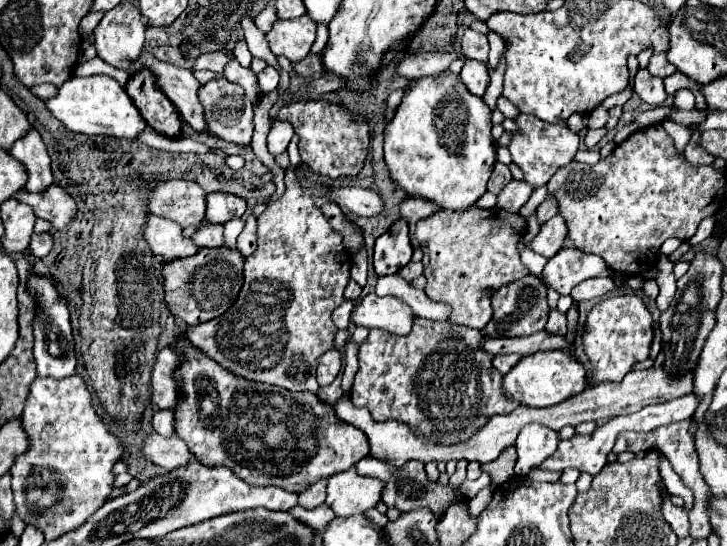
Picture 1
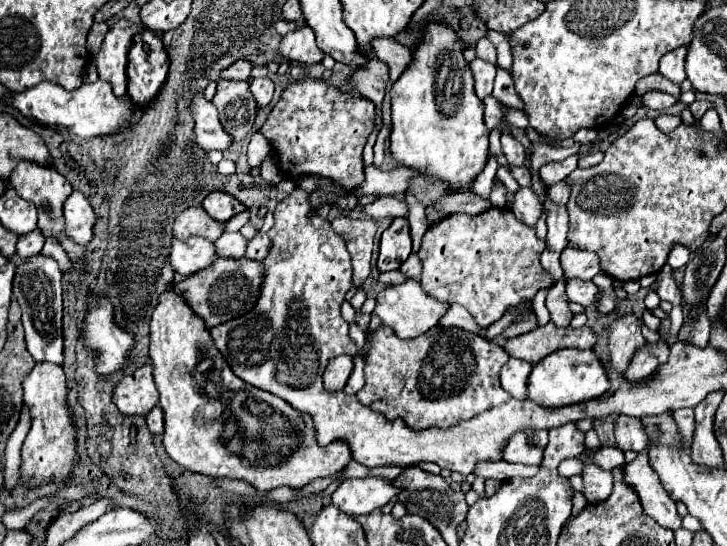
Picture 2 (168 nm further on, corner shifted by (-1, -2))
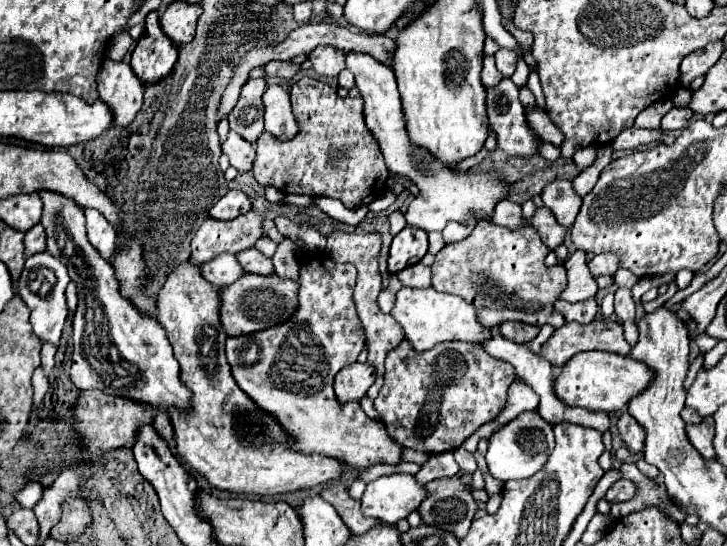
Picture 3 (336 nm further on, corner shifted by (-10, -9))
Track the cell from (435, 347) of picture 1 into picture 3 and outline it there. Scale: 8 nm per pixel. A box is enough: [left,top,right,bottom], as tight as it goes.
[374,340,514,454]

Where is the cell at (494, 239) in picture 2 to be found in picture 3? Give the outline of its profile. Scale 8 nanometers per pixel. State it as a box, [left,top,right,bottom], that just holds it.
[432,220,566,328]

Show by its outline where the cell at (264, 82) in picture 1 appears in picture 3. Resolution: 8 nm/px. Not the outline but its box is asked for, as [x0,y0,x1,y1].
[262,84,298,140]

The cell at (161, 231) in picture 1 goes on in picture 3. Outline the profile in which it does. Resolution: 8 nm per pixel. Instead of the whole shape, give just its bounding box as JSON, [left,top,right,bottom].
[200,254,244,288]

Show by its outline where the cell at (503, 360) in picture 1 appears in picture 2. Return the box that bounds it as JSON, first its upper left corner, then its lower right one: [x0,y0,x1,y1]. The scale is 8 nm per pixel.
[501,359,531,399]

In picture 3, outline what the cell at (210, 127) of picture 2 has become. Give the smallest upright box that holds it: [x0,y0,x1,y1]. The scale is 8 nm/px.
[220,130,254,170]

